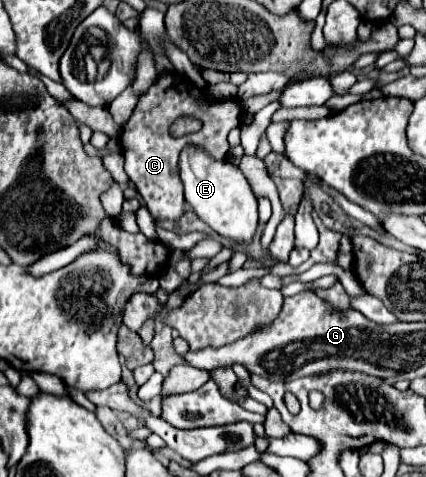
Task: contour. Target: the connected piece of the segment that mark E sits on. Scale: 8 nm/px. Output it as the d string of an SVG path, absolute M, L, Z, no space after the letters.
M185 147L179 165L185 185L185 201L199 215L199 219L205 221L221 237L231 239L239 245L249 245L259 225L259 203L241 169L237 165L229 165L229 161L217 161L207 151L195 147Z

